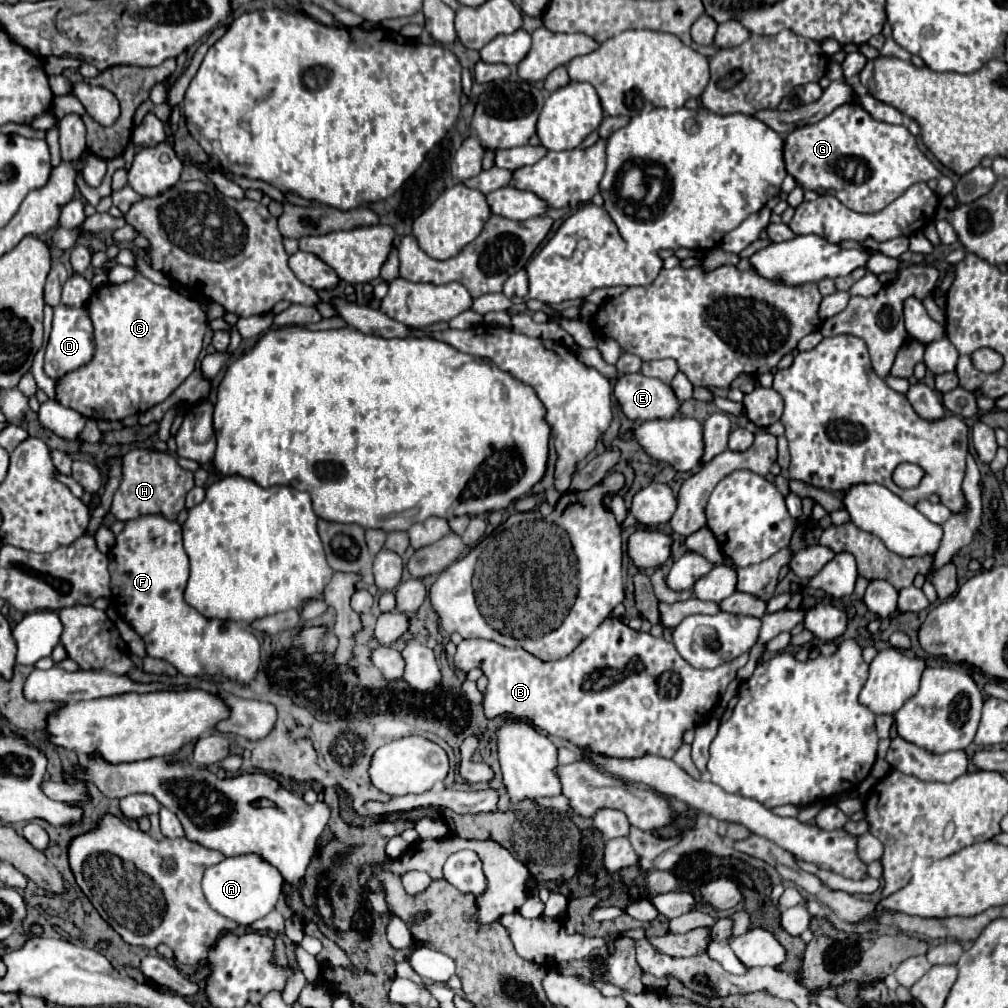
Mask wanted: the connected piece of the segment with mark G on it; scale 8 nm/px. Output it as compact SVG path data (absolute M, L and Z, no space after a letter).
M856 102L842 104L824 120L788 134L784 160L788 174L792 174L804 190L814 190L820 196L832 194L844 206L862 214L880 212L912 184L928 182L930 178L938 180L943 196L954 188L953 181L938 172L920 152L908 128L874 120Z

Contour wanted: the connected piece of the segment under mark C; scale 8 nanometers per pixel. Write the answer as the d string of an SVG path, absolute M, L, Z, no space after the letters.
M136 272L136 276L126 284L114 284L114 292L112 284L96 288L86 308L94 326L96 352L90 364L84 364L56 380L56 400L62 406L92 420L122 420L164 402L192 374L208 326L206 312L196 300L190 300L168 286L158 286Z

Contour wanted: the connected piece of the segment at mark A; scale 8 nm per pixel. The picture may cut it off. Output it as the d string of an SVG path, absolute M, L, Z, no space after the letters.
M242 854L224 858L220 864L206 868L202 878L202 892L208 904L222 916L234 920L240 926L250 926L252 922L264 918L268 912L274 910L278 896L282 892L284 878L282 874L262 860L258 854Z

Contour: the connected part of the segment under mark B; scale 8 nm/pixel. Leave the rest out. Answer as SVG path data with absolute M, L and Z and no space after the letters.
M614 616L606 618L574 652L554 662L542 662L522 648L506 648L490 640L462 640L454 654L458 670L468 672L480 668L488 678L482 702L488 718L524 718L550 736L564 738L588 752L614 758L638 758L646 754L672 758L682 746L684 732L696 728L712 714L726 686L746 662L748 654L742 654L714 670L698 670L678 654L672 642L654 638L648 632L632 630Z

